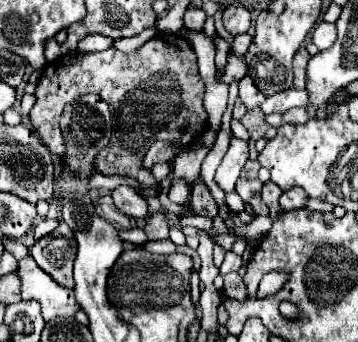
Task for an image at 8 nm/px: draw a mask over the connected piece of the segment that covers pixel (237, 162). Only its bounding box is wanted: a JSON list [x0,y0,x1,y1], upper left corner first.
[216,137,248,193]

